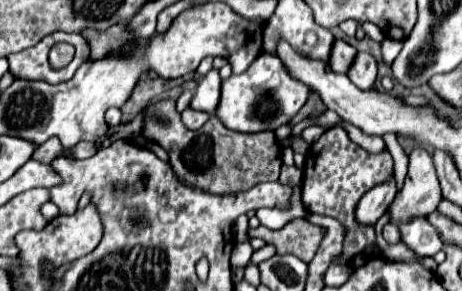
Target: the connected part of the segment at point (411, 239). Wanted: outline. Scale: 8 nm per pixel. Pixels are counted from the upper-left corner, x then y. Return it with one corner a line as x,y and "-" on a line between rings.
415,217
409,223
401,223
399,233
401,243
405,243
417,257
433,257
443,249
443,241
427,217

